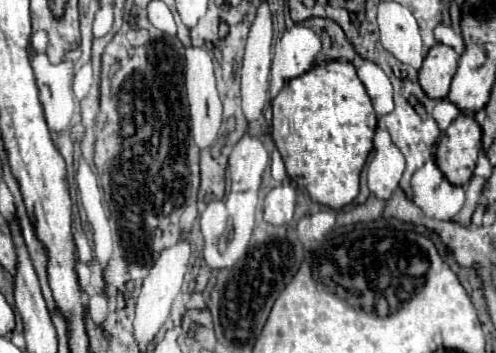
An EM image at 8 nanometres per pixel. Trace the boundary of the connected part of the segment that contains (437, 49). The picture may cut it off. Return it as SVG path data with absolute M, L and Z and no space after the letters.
M435 43L429 49L419 69L419 83L431 99L447 97L451 79L457 71L457 63L459 63L459 55L451 47L443 43Z

